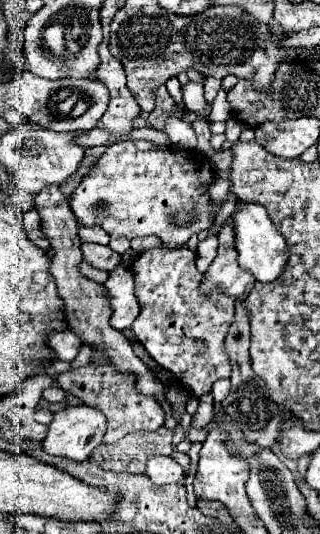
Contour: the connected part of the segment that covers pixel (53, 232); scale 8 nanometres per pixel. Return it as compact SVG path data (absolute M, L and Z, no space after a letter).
M45 188L43 192L35 194L35 206L39 208L39 214L43 216L43 232L47 232L51 240L51 250L53 250L53 264L51 264L51 274L57 284L57 294L65 302L65 314L69 328L81 338L81 342L89 344L93 350L105 352L109 356L109 362L119 366L121 372L131 372L137 378L137 390L145 396L153 398L165 398L165 386L155 378L155 374L133 354L133 348L129 340L115 328L111 328L109 318L111 318L111 306L109 298L105 294L105 288L101 284L95 284L93 280L87 280L85 276L79 274L77 264L83 260L81 256L81 240L77 236L77 220L75 214L71 212L69 200L61 194L59 188Z

